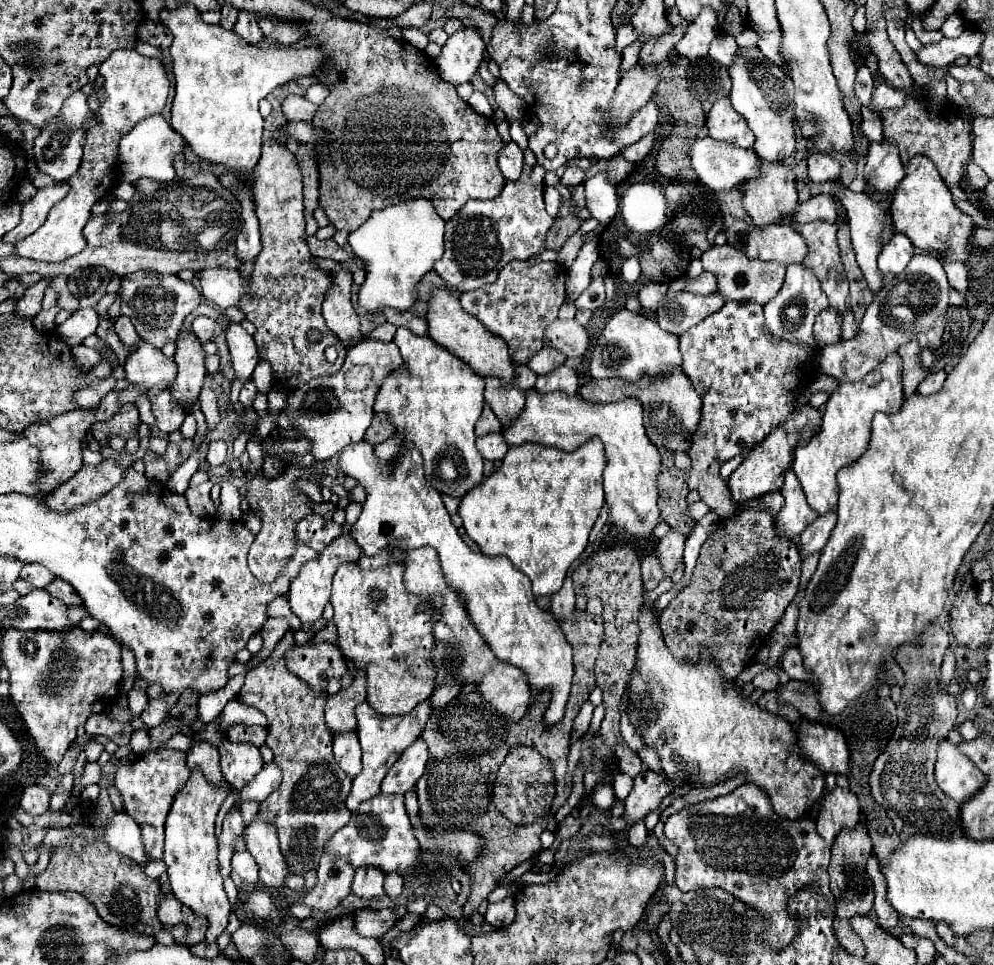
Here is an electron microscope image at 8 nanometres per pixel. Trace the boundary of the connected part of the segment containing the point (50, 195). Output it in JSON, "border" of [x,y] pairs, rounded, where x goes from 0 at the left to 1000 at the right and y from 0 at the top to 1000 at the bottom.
{"border":[[[63,188],[63,190],[53,190],[53,192],[47,192],[43,196],[39,196],[29,208],[23,210],[23,217],[21,217],[21,231],[9,239],[3,250],[5,252],[11,252],[15,254],[17,250],[29,246],[31,241],[35,241],[47,227],[47,221],[49,217],[67,202],[69,198],[69,190]]]}

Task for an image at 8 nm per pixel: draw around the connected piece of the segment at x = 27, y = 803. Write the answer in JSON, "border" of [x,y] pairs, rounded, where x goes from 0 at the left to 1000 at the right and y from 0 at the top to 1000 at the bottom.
{"border":[[[29,813],[29,816],[25,816],[19,834],[23,840],[27,840],[31,845],[41,845],[49,838],[49,828],[51,828],[49,818],[45,818],[41,813]]]}

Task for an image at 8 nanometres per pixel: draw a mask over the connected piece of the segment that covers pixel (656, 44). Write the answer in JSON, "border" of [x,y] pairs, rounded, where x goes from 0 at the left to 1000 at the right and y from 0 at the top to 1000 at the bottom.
{"border":[[[677,26],[675,32],[667,34],[667,38],[657,38],[655,42],[651,42],[647,49],[645,49],[645,57],[643,61],[647,63],[647,67],[653,67],[653,65],[663,65],[663,63],[669,63],[673,53],[681,47],[681,42],[689,36],[689,30],[685,26]]]}

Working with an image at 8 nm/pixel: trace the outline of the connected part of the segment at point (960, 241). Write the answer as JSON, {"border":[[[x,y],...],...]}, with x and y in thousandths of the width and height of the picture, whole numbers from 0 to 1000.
{"border":[[[919,163],[910,173],[910,183],[898,198],[896,225],[900,239],[910,241],[923,258],[943,258],[949,262],[949,270],[973,270],[979,229],[963,217],[953,192],[945,183],[945,177],[935,163]]]}

